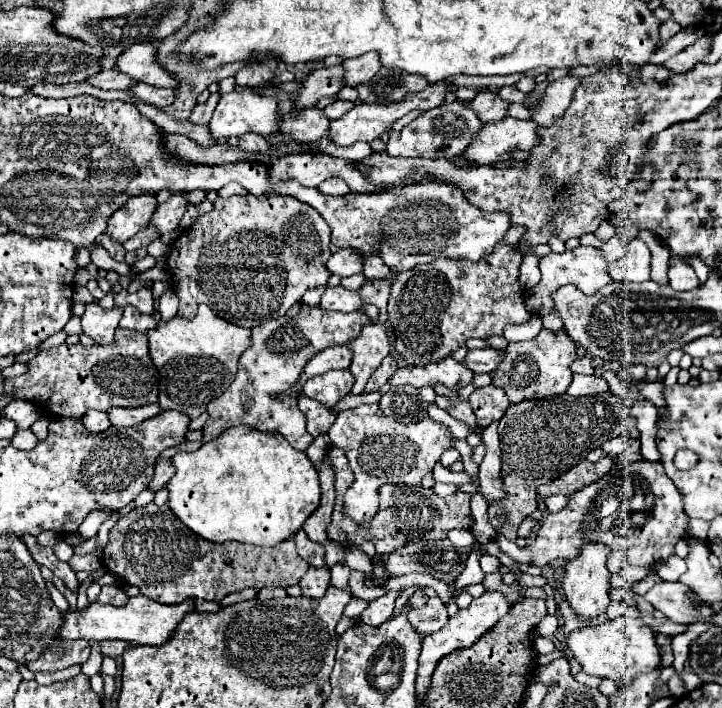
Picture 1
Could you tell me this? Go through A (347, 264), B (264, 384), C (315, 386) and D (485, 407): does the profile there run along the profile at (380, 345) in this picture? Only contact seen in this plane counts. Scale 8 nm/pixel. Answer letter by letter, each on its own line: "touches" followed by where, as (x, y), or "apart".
A: apart
B: touches (359, 334)
C: touches (353, 379)
D: apart

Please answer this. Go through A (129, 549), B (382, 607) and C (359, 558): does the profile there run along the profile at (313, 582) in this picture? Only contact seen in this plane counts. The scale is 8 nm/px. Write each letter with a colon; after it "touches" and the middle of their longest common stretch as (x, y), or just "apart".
A: touches (303, 574)
B: apart
C: apart

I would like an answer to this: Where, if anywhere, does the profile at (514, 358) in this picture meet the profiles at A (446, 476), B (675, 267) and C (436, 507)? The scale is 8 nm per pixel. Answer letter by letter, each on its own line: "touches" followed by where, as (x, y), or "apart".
A: apart
B: apart
C: apart

